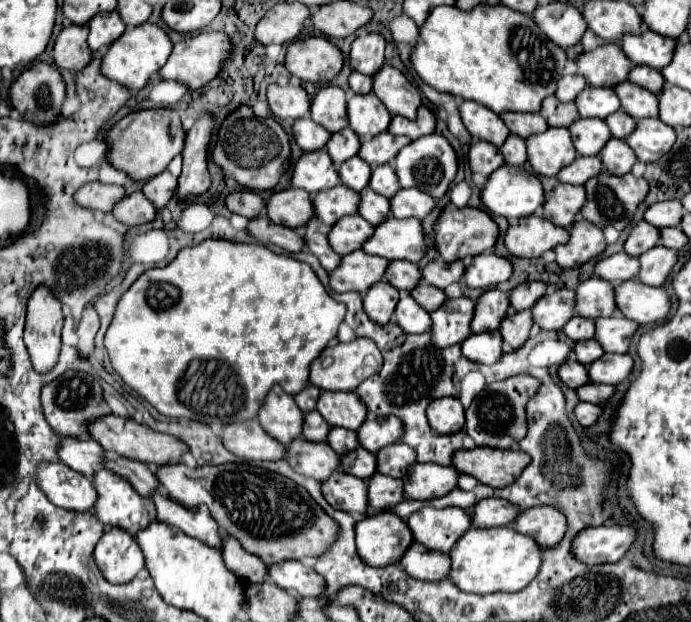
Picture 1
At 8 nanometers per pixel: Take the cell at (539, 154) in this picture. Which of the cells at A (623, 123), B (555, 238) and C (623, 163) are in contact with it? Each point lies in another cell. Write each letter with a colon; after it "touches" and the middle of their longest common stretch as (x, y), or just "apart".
A: apart
B: apart
C: apart

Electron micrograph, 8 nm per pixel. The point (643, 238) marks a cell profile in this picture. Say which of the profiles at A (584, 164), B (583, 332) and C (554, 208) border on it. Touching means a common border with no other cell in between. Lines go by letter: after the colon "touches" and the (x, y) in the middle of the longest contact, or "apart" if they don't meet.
A: apart
B: apart
C: apart

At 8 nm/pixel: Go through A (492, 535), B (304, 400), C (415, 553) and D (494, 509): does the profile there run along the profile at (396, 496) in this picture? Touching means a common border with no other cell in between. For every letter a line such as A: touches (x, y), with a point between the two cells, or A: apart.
A: apart
B: apart
C: apart
D: apart

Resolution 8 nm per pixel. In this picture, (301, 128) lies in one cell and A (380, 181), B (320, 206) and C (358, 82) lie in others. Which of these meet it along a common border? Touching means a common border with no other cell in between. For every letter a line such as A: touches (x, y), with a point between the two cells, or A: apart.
A: apart
B: apart
C: apart

